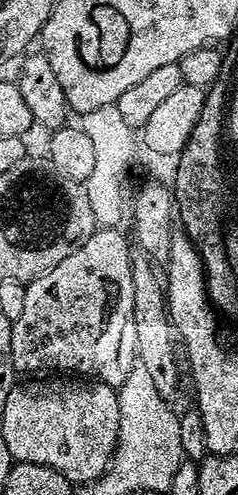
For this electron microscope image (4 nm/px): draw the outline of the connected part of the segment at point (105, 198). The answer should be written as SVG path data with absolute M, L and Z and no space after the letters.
M104 105L95 109L94 112L81 115L80 127L86 132L93 143L94 169L91 176L84 183L87 196L90 197L91 208L97 225L111 225L112 217L118 212L118 198L120 186L116 180L120 179L126 167L129 166L134 154L134 130L126 124L121 112L115 105Z

